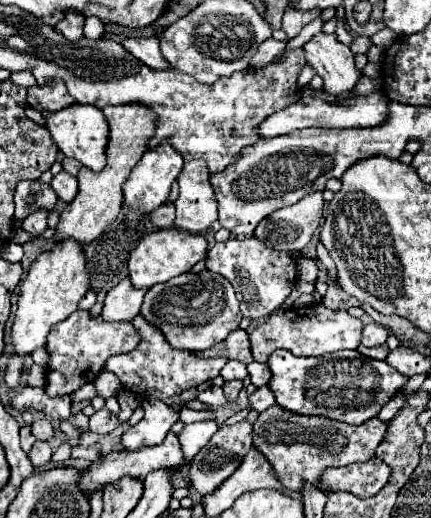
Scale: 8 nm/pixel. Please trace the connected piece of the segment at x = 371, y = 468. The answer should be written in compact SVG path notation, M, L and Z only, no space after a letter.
M372 457L364 463L352 463L346 467L332 467L320 475L318 489L324 493L346 491L360 499L374 497L390 479L392 469L380 459Z

